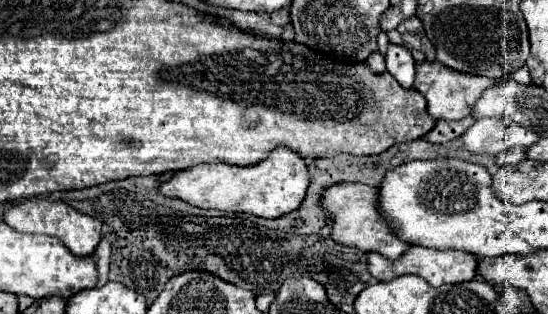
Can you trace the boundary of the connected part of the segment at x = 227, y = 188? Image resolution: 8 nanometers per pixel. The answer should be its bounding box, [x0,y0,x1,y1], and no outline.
[160,145,310,219]

